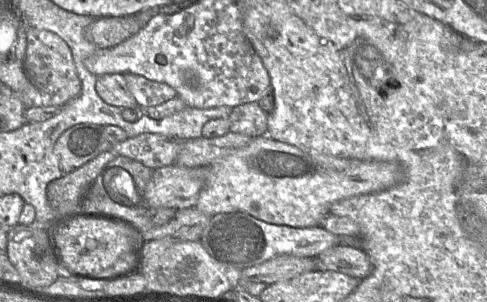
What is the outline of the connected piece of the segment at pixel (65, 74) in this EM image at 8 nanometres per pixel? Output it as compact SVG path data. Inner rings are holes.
M35 27L27 28L27 47L24 70L28 77L28 87L17 94L26 108L58 106L63 107L81 93L81 81L67 44L56 34Z

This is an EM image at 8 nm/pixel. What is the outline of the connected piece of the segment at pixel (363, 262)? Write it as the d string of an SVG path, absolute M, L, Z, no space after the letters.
M339 244L325 250L315 259L318 271L335 271L360 280L372 271L369 256L358 246Z

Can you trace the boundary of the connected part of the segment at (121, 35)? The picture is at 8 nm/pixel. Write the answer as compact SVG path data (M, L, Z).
M133 15L104 17L86 29L87 38L99 48L110 48L124 42L141 30L141 23Z

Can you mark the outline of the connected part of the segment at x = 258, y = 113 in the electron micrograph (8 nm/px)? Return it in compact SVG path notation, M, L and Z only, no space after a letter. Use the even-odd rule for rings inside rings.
M250 102L232 108L229 116L230 132L240 133L252 138L264 136L268 131L268 113L258 102Z

